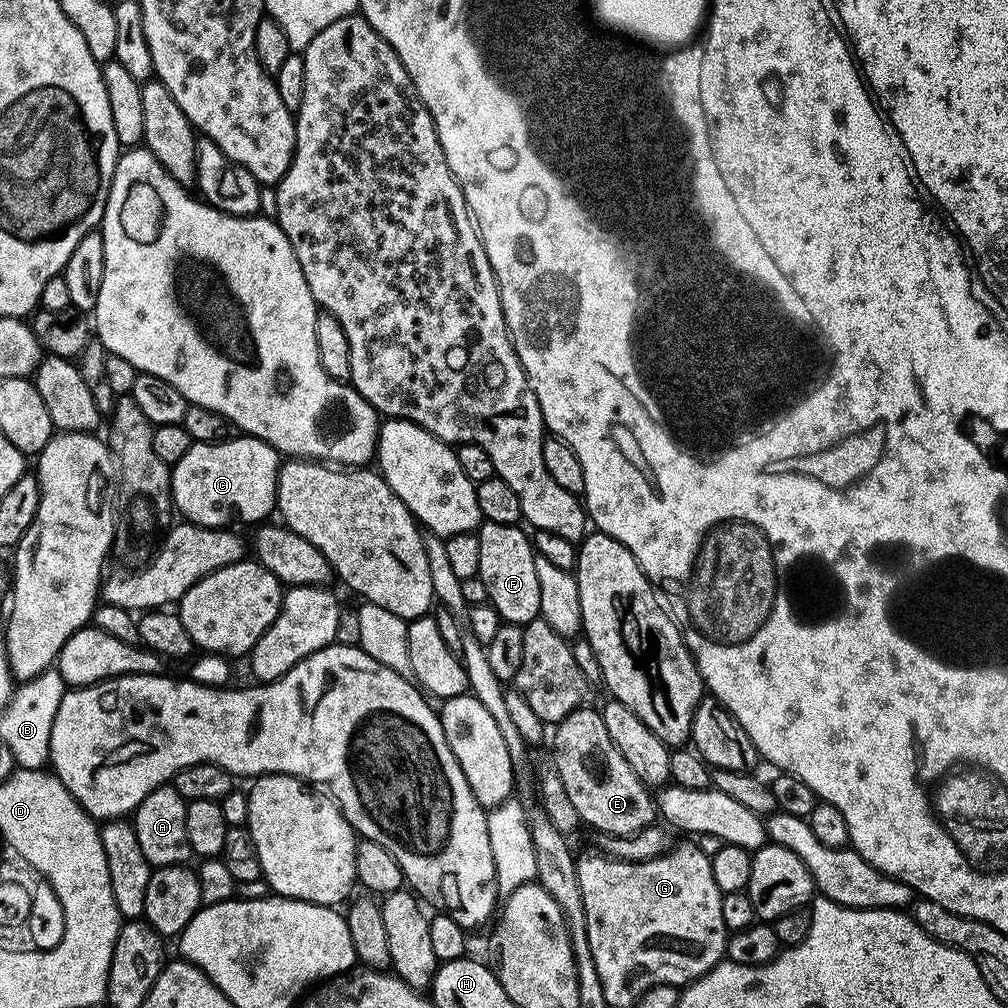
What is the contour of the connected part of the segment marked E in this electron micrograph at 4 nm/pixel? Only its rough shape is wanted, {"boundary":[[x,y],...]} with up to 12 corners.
{"boundary":[[599,709],[554,731],[554,770],[581,823],[632,836],[655,799]]}

